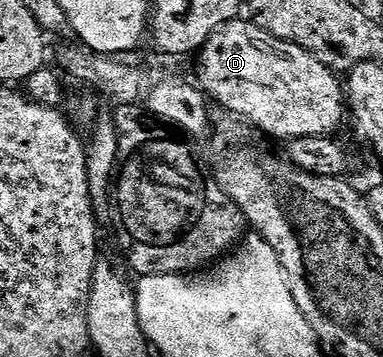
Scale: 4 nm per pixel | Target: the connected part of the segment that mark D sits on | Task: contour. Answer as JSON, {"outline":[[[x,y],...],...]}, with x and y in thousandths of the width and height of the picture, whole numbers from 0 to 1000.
{"outline":[[[658,56],[595,59],[580,81],[567,81],[551,109],[512,151],[514,218],[509,235],[548,286],[569,283],[590,319],[619,333],[653,339],[671,361],[684,361],[702,384],[736,384],[744,401],[783,384],[846,384],[877,375],[877,361],[906,339],[906,272],[896,238],[880,230],[883,207],[833,176],[791,132],[749,120]]]}

